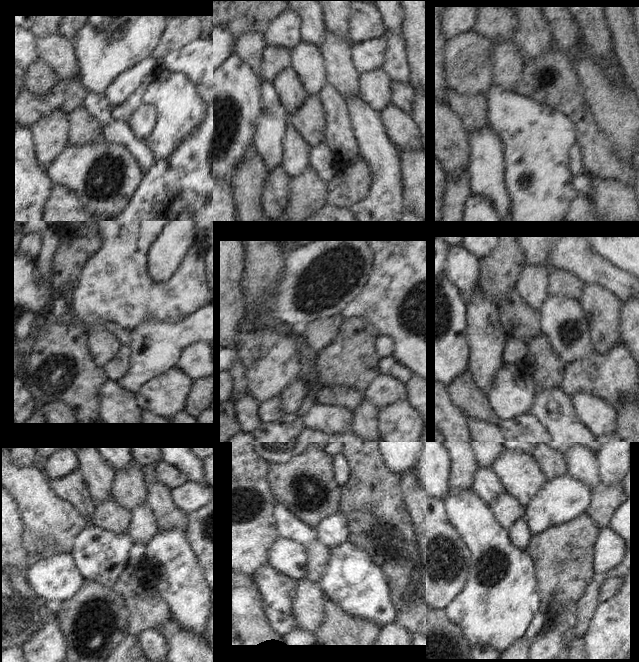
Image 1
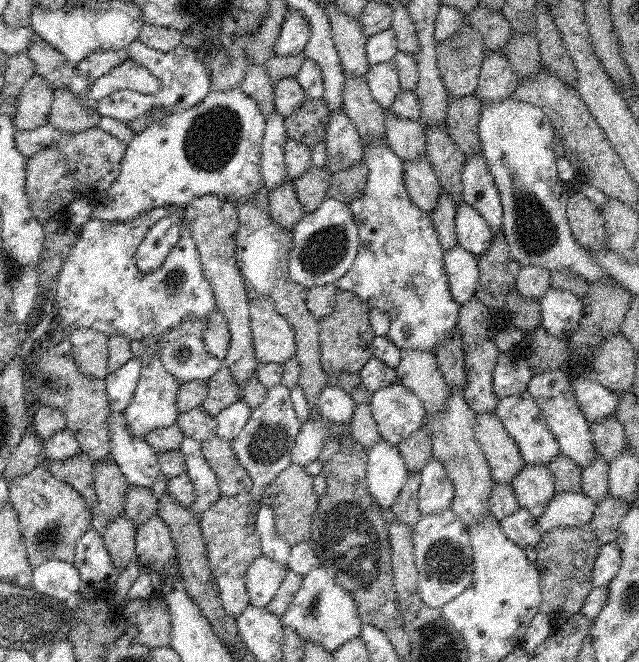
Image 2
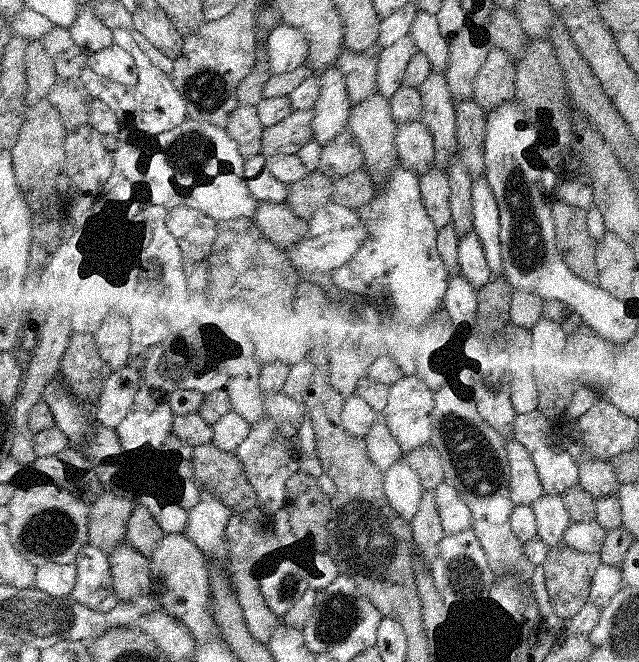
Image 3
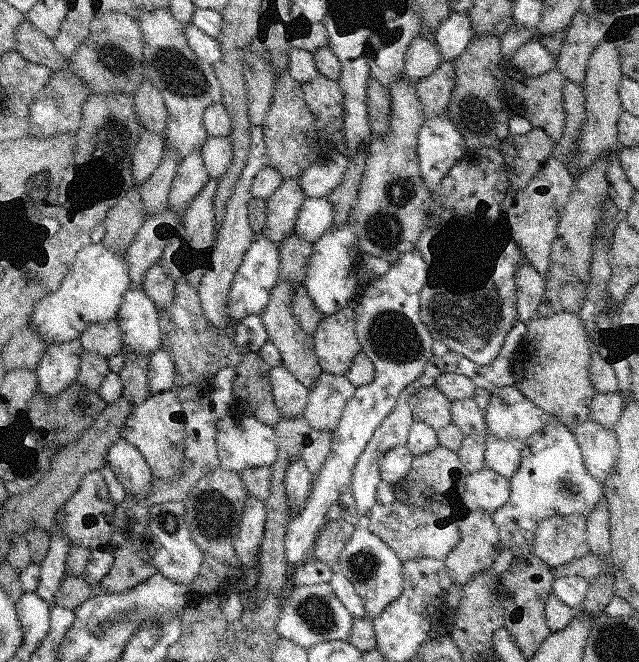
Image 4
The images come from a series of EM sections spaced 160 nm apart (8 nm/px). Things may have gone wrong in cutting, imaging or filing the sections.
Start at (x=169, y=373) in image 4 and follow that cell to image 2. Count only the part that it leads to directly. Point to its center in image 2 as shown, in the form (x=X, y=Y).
(x=461, y=268)

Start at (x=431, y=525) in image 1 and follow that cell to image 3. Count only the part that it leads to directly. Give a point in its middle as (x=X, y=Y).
(x=462, y=576)

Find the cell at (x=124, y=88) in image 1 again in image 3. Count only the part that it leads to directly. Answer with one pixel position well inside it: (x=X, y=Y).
(x=90, y=32)

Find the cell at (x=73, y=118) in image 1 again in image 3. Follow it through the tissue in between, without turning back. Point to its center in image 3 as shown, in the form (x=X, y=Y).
(x=72, y=99)

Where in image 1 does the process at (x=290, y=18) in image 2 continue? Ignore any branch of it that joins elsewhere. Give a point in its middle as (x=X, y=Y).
(x=286, y=32)

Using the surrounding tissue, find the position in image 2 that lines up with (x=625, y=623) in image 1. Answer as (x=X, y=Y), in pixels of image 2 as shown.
(x=628, y=631)

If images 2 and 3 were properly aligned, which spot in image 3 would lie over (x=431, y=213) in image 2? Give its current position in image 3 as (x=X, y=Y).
(x=434, y=213)

